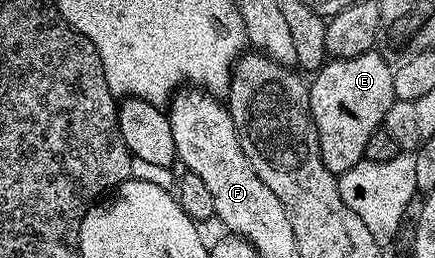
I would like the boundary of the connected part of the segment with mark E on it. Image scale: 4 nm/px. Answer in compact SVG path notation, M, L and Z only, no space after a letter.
M375 50L349 59L332 59L315 72L313 79L316 80L311 80L308 89L310 113L318 129L318 145L322 149L322 161L332 175L338 177L346 173L346 169L354 169L354 165L358 165L364 158L366 141L370 141L374 132L381 130L386 113L397 100L392 72L393 68Z

